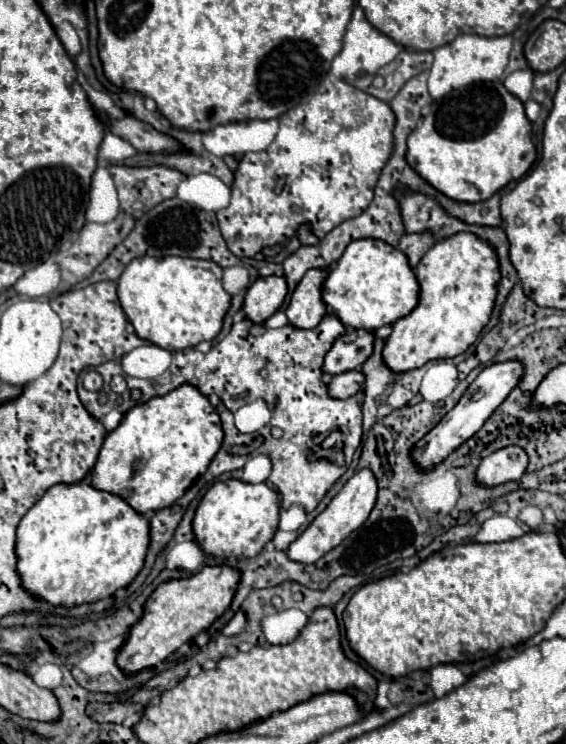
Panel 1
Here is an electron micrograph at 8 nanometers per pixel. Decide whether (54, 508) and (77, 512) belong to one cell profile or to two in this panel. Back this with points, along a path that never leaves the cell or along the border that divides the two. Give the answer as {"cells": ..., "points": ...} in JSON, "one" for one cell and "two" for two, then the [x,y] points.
{"cells":"one","points":[[65,512]]}

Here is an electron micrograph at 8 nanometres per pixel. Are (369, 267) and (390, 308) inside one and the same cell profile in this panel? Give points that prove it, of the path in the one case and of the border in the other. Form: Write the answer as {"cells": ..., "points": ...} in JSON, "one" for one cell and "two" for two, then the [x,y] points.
{"cells":"one","points":[[374,276],[386,306]]}

